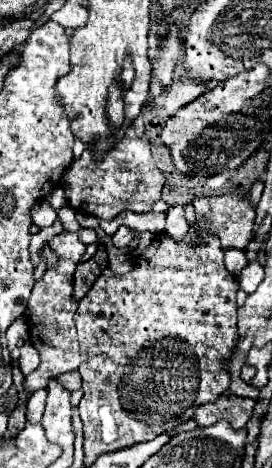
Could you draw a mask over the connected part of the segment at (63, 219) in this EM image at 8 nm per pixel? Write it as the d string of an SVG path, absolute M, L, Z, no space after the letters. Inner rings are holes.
M67 204L65 206L61 206L59 210L57 210L57 214L59 214L59 222L63 224L63 228L65 230L71 230L71 232L77 232L81 226L77 224L77 220L75 220L75 210L73 208L69 208Z

